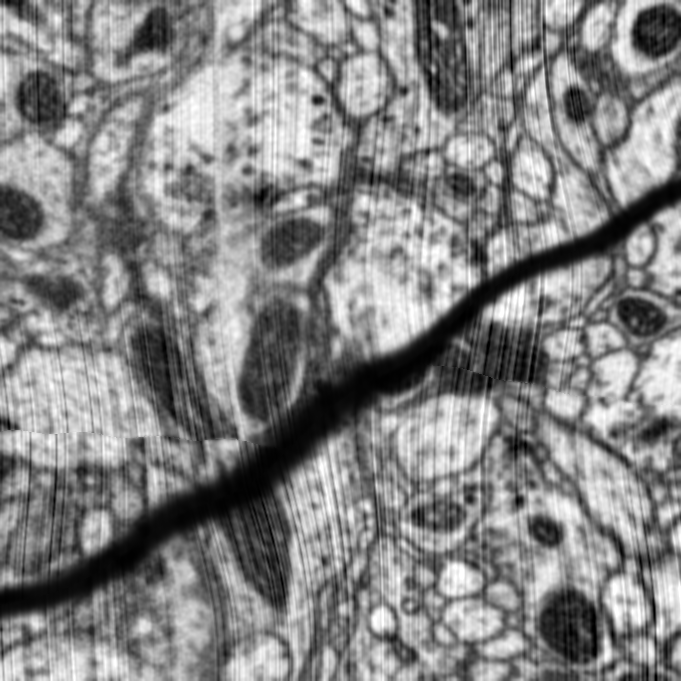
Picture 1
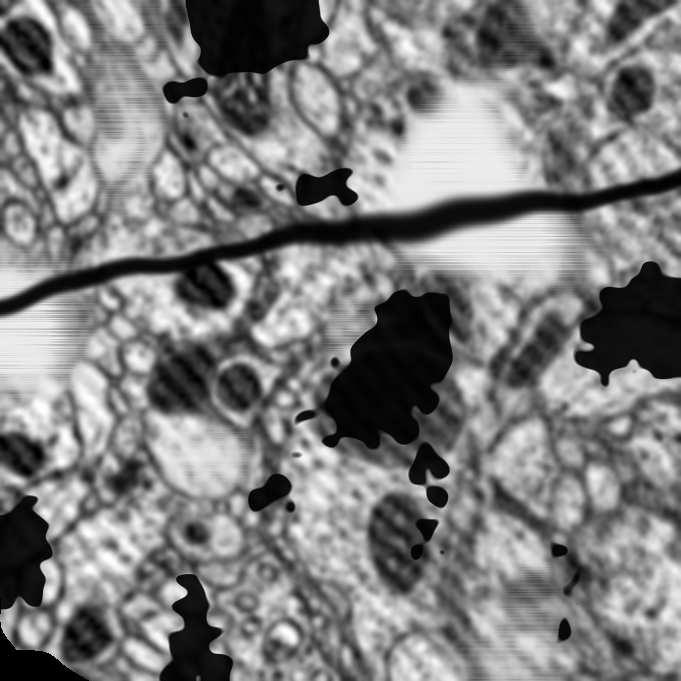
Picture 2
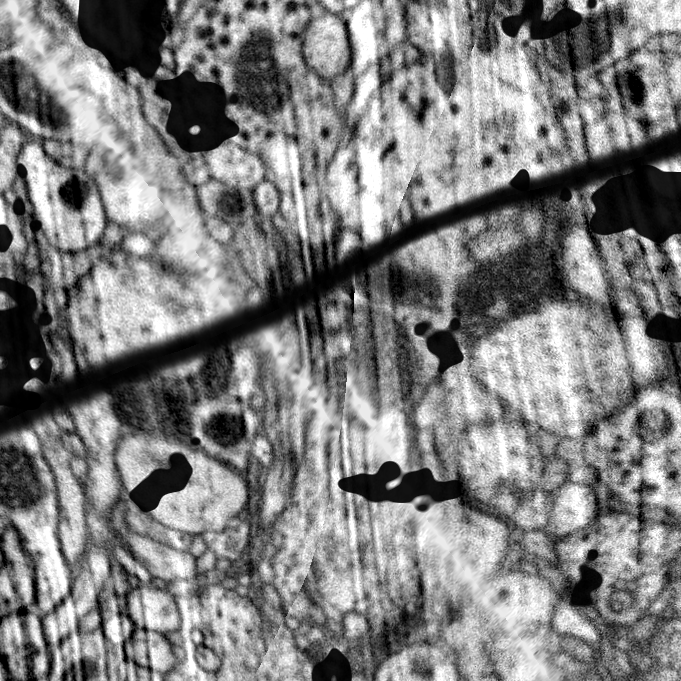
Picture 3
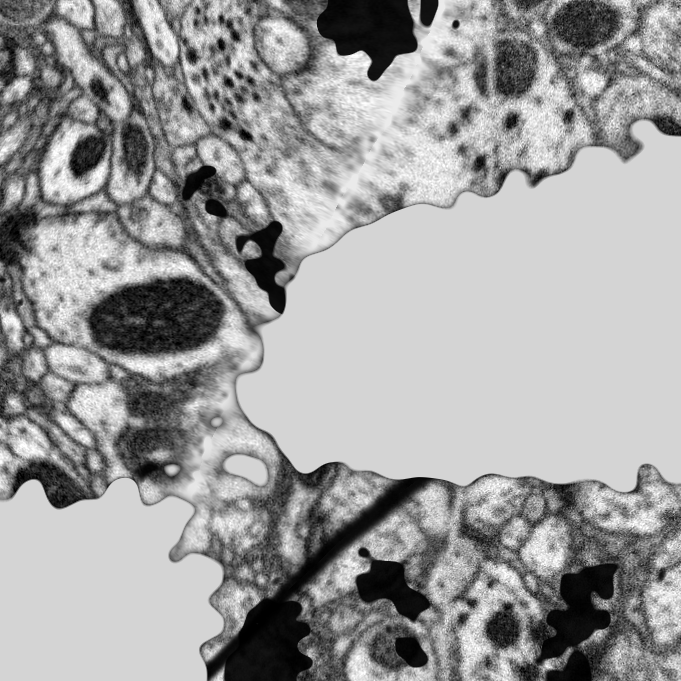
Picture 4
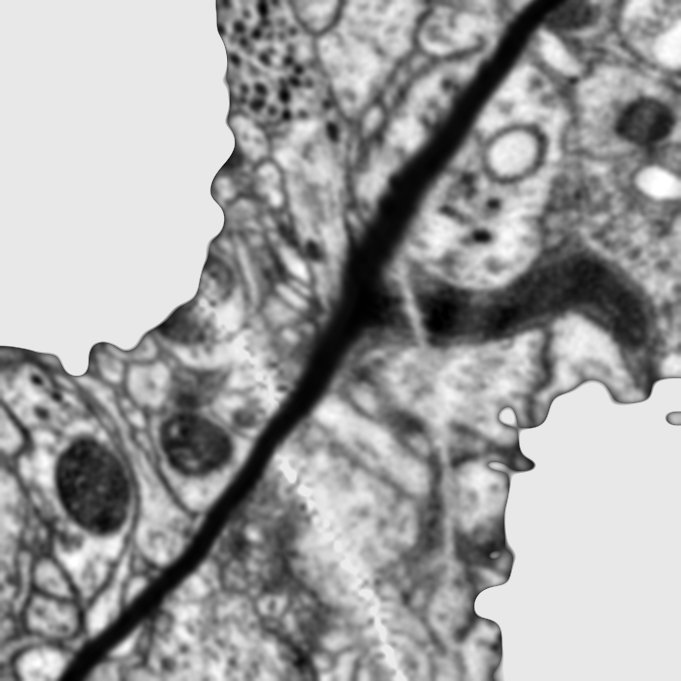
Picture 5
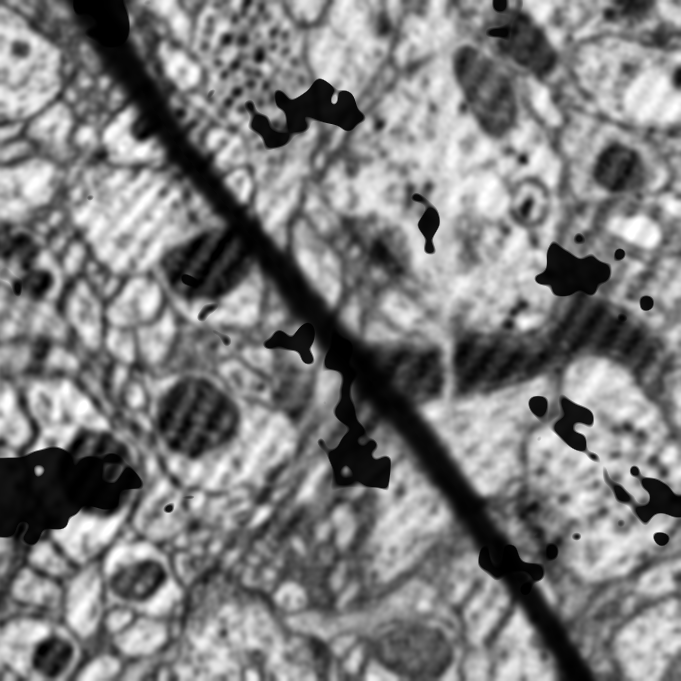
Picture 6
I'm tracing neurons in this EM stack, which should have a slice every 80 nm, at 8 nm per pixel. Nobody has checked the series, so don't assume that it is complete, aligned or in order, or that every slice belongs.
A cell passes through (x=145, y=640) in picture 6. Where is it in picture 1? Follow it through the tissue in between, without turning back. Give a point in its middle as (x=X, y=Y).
(x=470, y=620)

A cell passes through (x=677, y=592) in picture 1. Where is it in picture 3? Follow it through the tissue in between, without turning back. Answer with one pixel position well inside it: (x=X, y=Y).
(x=19, y=639)

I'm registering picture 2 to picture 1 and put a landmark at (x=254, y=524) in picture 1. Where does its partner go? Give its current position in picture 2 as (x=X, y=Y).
(x=397, y=541)

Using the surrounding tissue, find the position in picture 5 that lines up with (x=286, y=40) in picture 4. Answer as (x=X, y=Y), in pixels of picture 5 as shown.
(x=325, y=5)

